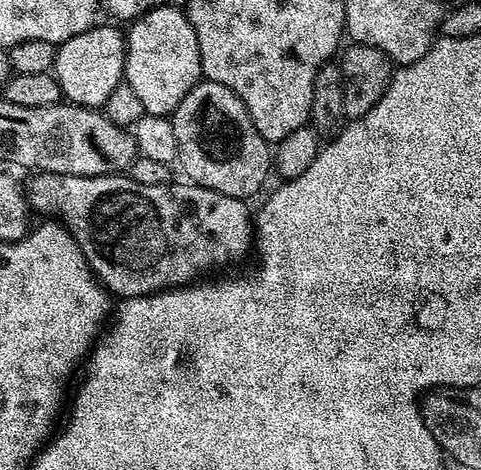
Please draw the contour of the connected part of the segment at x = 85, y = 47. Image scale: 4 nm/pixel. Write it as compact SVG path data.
M95 23L88 31L63 41L52 70L67 102L87 107L102 107L124 81L126 71L126 38L114 25Z

